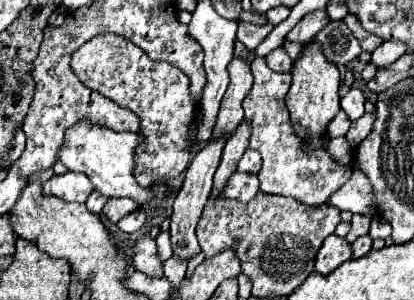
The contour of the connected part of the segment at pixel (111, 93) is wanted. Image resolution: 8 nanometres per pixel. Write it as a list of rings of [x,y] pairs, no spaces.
[[[115,34],[95,36],[95,40],[83,44],[75,52],[71,68],[91,90],[133,110],[141,118],[141,132],[147,142],[143,144],[143,150],[139,150],[139,182],[149,186],[155,178],[173,178],[189,166],[191,150],[187,146],[187,126],[193,118],[195,104],[189,94],[189,78],[179,68],[149,60],[149,56],[131,40]]]

